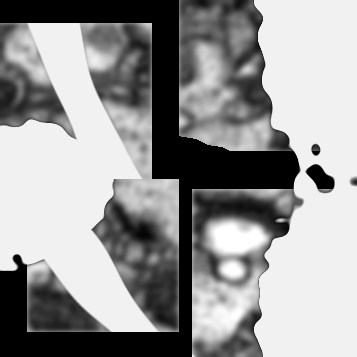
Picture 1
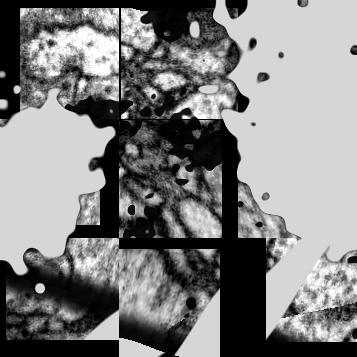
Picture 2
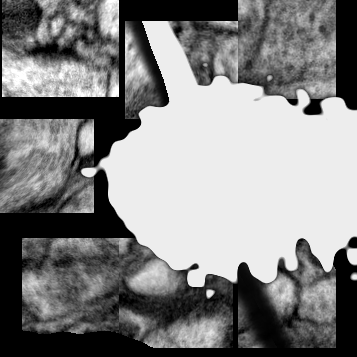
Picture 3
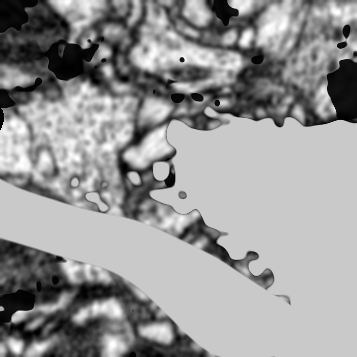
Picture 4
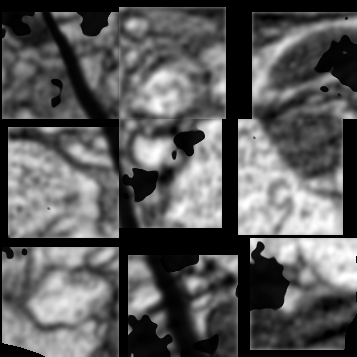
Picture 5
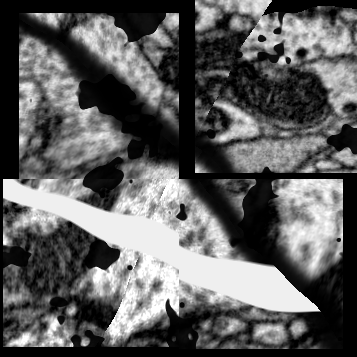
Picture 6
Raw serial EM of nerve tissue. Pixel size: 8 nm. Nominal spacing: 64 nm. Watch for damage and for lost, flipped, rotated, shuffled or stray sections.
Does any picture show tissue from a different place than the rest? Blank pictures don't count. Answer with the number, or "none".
6

